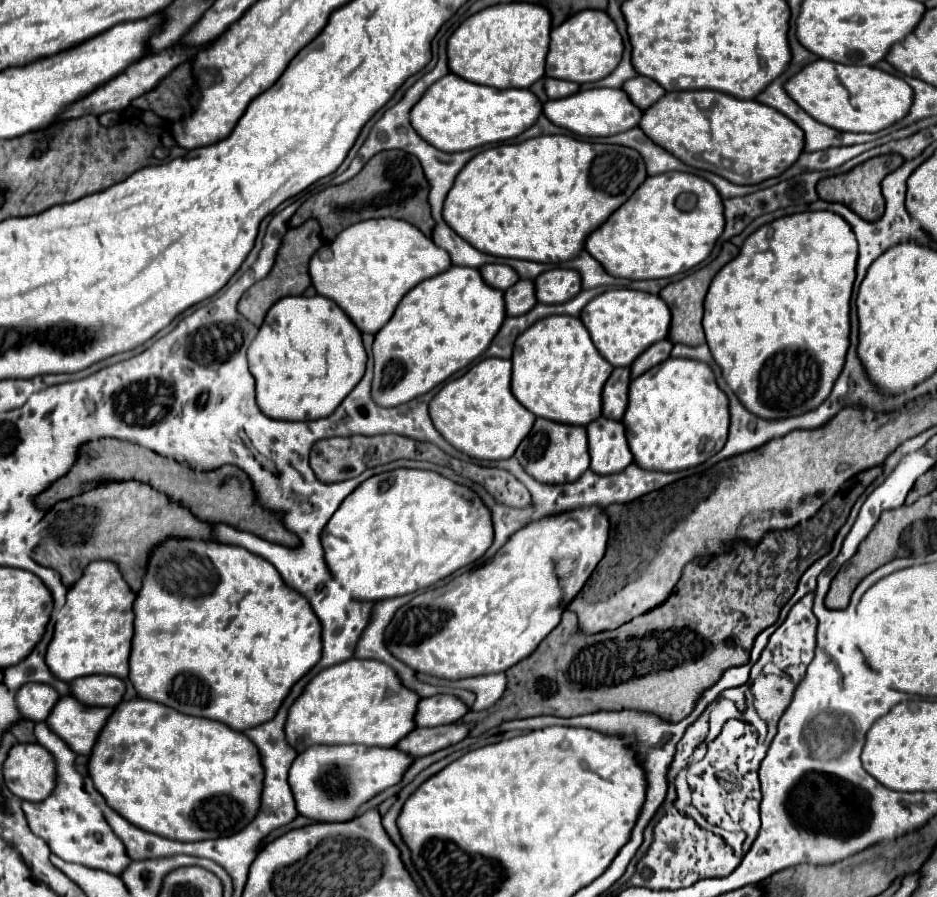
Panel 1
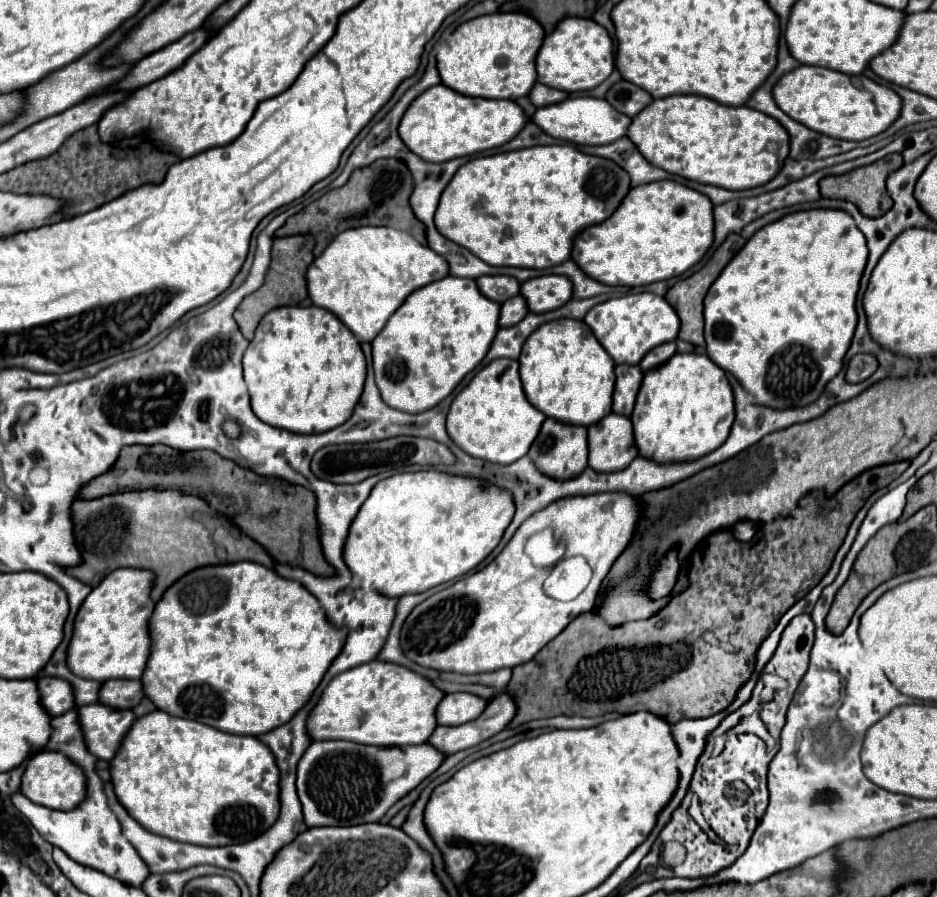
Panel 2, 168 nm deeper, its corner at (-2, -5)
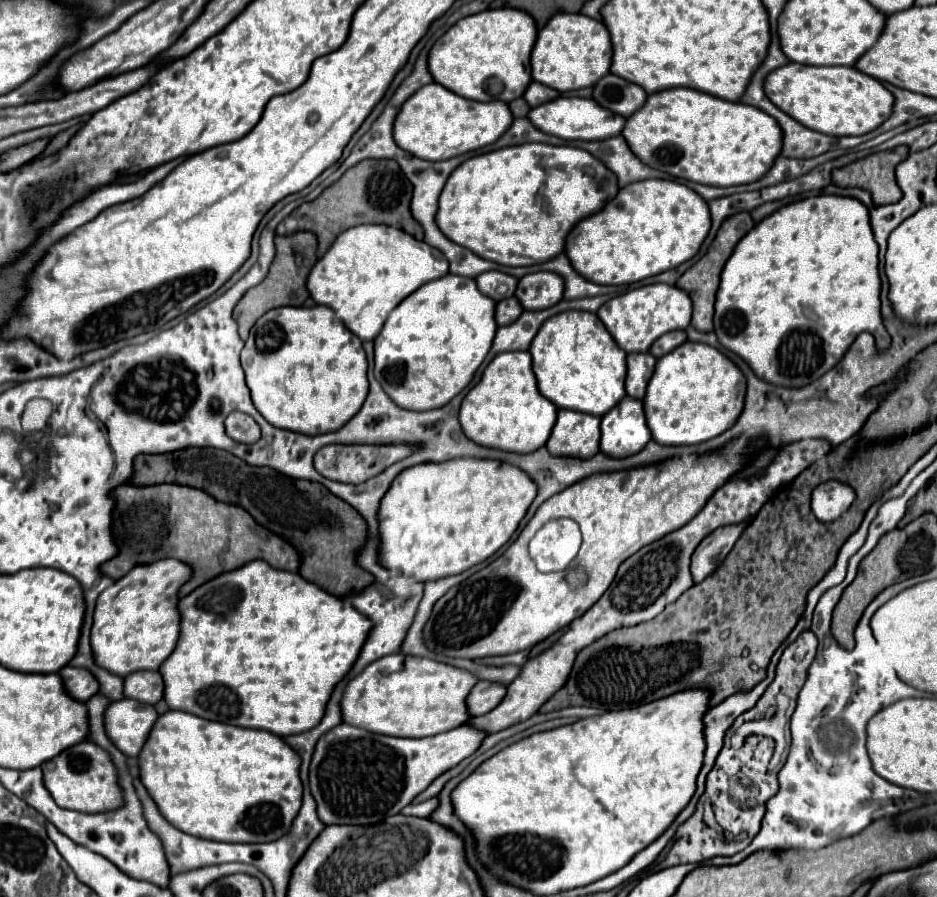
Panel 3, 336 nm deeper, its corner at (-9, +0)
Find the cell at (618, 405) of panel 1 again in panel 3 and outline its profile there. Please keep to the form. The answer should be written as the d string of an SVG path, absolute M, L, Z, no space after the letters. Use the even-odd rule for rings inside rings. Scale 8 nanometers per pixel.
M650 353L628 355L628 377L626 377L626 393L632 399L644 399L646 385L654 373L656 359Z

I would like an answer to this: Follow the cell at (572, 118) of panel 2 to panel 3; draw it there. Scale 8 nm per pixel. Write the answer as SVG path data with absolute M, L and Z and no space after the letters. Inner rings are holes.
M558 97L554 101L548 101L540 107L534 107L528 113L528 119L544 133L556 135L566 141L604 141L610 137L616 137L622 133L626 119L622 115L616 115L608 111L606 107L600 107L594 99L584 99L584 97Z

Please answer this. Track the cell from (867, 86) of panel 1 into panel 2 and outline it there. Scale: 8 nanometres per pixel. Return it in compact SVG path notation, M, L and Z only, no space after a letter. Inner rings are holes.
M797 66L773 86L775 104L799 124L841 140L867 140L887 130L901 112L901 98L867 76L849 76L821 66Z

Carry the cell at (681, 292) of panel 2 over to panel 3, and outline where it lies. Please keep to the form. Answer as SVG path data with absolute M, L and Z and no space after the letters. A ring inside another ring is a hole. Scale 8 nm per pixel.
M736 213L732 215L732 219L726 219L714 239L714 243L708 247L708 253L698 261L694 263L678 281L676 281L676 287L680 287L682 291L686 291L692 299L692 305L694 305L694 313L692 313L692 327L698 329L698 331L712 331L712 315L714 315L714 297L716 297L716 291L718 291L718 283L720 283L720 273L728 261L728 257L732 255L736 243L754 227L752 223L752 217L750 213Z

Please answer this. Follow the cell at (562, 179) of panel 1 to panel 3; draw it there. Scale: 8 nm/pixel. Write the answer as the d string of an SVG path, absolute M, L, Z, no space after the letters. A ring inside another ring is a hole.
M524 143L470 157L456 167L442 189L436 223L448 239L474 251L482 259L508 267L540 265L564 253L566 237L572 227L578 221L602 211L606 203L616 197L618 189L616 175L584 149L568 145L556 147L544 143Z

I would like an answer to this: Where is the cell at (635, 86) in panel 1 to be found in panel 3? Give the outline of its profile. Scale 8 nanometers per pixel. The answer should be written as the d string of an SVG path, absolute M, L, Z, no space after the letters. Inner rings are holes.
M606 75L604 79L600 79L600 83L596 83L592 97L602 107L630 117L646 103L648 93L642 87L636 87L636 83L630 83L618 75Z

